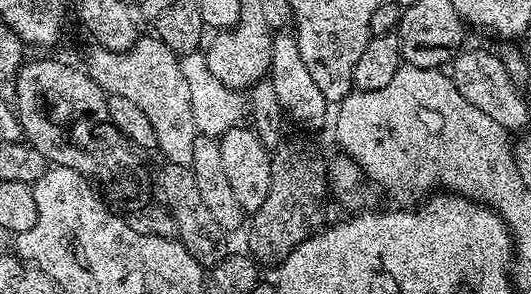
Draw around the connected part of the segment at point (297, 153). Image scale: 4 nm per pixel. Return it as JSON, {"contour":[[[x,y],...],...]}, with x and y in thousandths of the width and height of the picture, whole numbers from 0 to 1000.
{"contour":[[[569,463],[576,469],[550,469],[540,466],[522,503],[512,514],[508,531],[508,568],[512,571],[512,639],[505,639],[505,670],[497,677],[497,694],[490,694],[490,707],[476,728],[467,755],[467,782],[471,769],[471,840],[467,840],[469,861],[476,867],[488,895],[499,898],[499,891],[516,891],[514,898],[527,898],[535,881],[542,874],[548,857],[561,840],[573,816],[580,816],[589,796],[597,796],[601,782],[608,779],[616,765],[618,745],[614,745],[614,646],[618,660],[618,537],[606,527],[606,510],[589,483],[589,466]]]}

